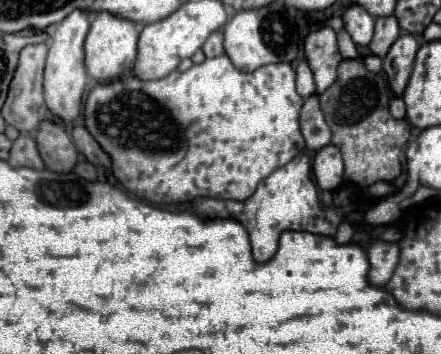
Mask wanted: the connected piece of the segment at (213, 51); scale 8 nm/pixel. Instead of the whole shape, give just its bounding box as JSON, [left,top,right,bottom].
[203,30,223,58]

